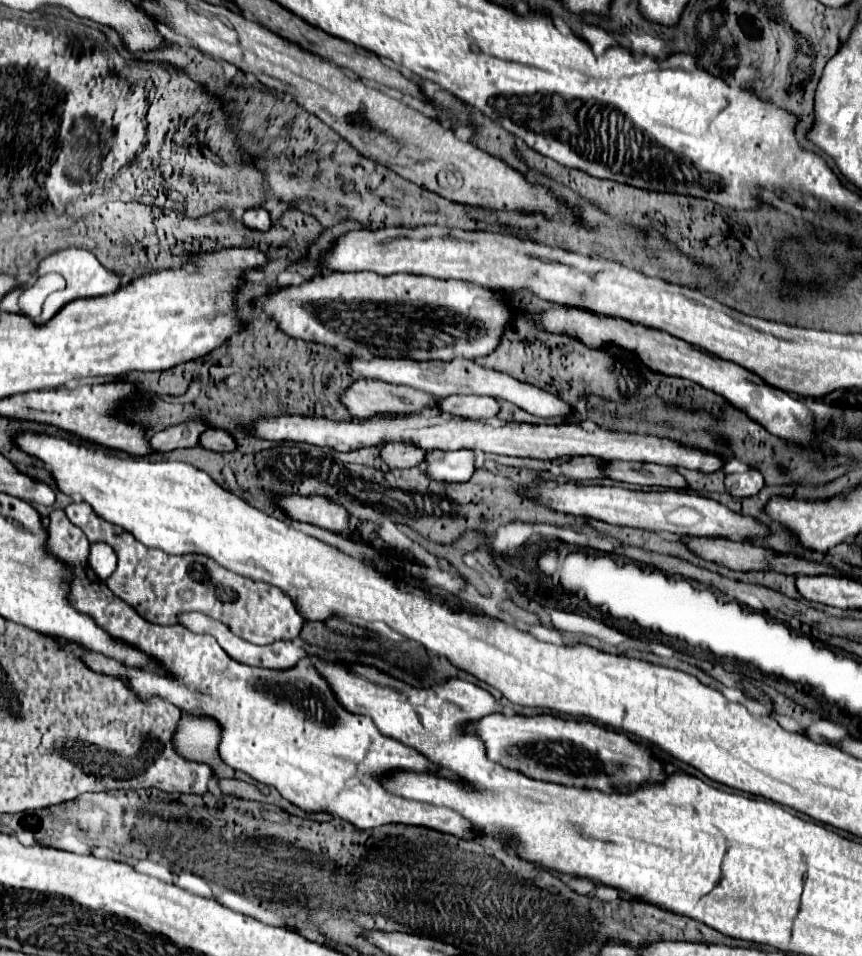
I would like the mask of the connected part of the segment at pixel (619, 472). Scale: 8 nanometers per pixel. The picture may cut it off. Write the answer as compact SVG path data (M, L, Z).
M608 462L604 472L612 480L636 484L640 488L646 486L660 486L660 488L674 488L674 490L688 488L686 478L678 470L668 466L642 464L642 462Z

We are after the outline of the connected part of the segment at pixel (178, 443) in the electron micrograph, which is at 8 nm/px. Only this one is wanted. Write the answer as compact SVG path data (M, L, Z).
M186 420L166 428L160 434L152 434L150 444L158 452L172 452L176 448L194 448L198 446L198 438L202 430L208 430L208 428L210 426L204 420Z

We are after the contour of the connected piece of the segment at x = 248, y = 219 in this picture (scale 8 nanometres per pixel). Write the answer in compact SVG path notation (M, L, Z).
M248 208L248 210L244 212L242 220L244 220L244 224L246 224L248 228L256 228L256 230L268 230L268 228L272 226L270 214L268 214L268 210L264 210L264 208Z

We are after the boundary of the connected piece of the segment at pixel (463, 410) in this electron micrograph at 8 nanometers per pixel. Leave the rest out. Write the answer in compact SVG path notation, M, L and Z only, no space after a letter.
M450 396L442 400L442 410L452 416L464 416L474 420L496 418L500 412L500 404L488 396Z

